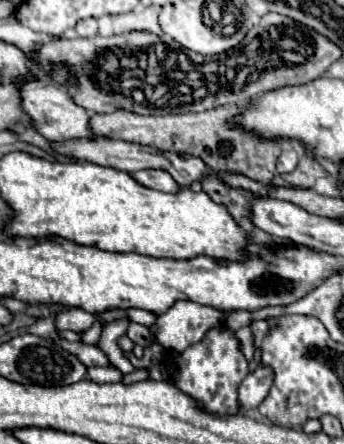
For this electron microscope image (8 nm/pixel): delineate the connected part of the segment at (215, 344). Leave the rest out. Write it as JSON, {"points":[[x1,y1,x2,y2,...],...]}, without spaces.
{"points":[[212,328,200,344,194,344,186,350,186,356,178,362,178,372,170,380,174,382,184,394,198,400,204,410,218,412,218,414,236,414,238,400,236,400,236,388,248,374,248,362,244,354,238,350,238,340,232,332]]}

